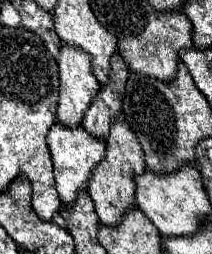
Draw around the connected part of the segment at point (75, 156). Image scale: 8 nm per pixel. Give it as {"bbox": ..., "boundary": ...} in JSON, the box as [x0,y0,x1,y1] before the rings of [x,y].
{"bbox":[47,123,105,207],"boundary":[[[55,123],[49,129],[47,135],[47,145],[49,151],[53,155],[53,165],[55,165],[55,185],[59,191],[59,197],[63,201],[65,207],[71,207],[75,203],[75,199],[79,197],[81,191],[87,191],[91,173],[97,165],[97,161],[103,161],[105,155],[105,141],[99,141],[95,137],[91,137],[89,133],[85,133],[85,129],[67,129],[61,123]]]}

